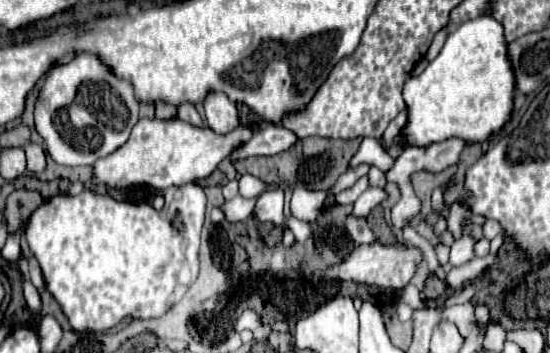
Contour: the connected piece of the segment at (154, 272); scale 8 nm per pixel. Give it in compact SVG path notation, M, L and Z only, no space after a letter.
M198 183L170 187L162 211L116 201L84 189L76 197L56 195L44 201L26 223L26 243L40 263L46 289L54 295L70 325L82 331L106 331L124 317L164 315L198 277L198 245L206 195Z

